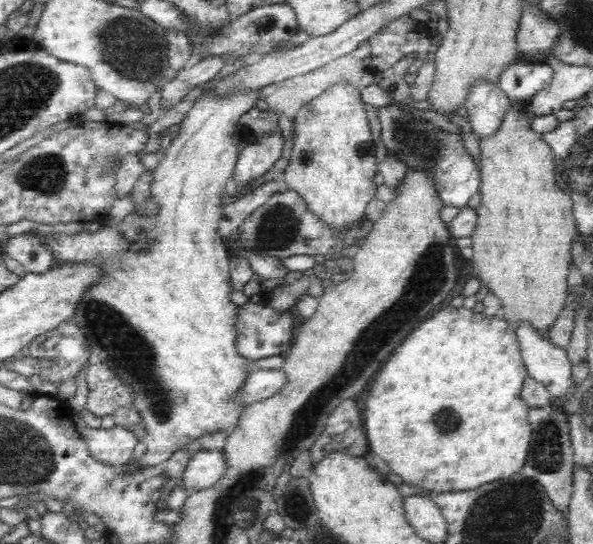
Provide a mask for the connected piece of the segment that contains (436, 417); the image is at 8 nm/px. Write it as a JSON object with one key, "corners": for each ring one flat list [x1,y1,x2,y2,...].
{"corners":[[445,305,438,313,429,317,427,321,418,323,407,337,389,354,384,364,379,368,375,381,370,383,363,398,365,411,363,411,363,434,367,438,371,455,382,458,391,467,391,476,402,480,411,487,428,489,433,492,447,490,461,491,475,489,484,483,507,477,519,471,525,459,532,427,528,420,528,409,522,400,521,391,528,372,520,354,520,347,513,333,511,324,502,315,485,315,483,312,475,313,472,309]]}

